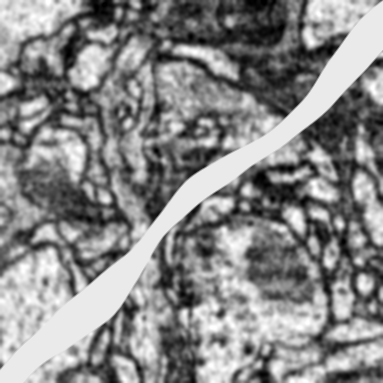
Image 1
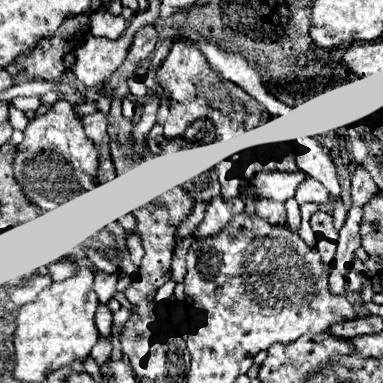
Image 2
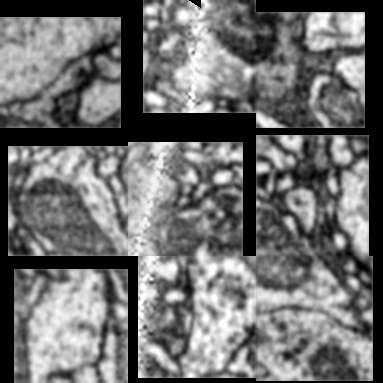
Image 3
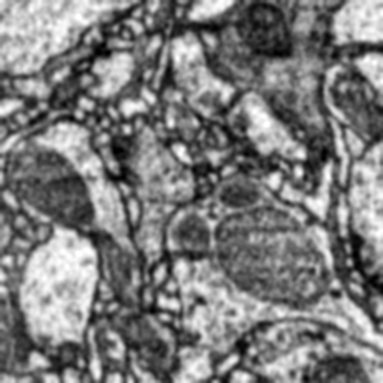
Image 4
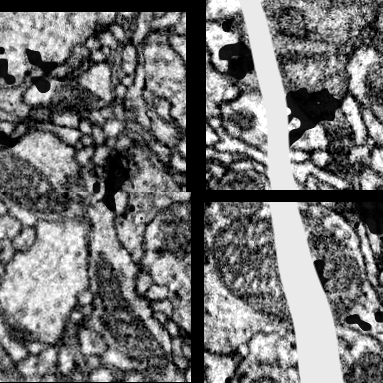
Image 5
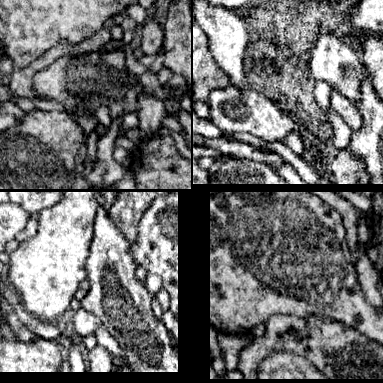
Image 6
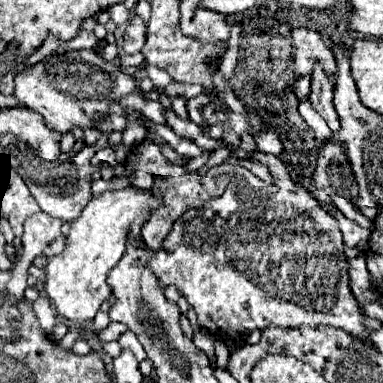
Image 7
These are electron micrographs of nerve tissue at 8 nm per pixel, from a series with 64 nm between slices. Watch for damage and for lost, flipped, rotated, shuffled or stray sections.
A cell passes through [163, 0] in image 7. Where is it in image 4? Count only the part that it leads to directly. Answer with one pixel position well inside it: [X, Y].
[210, 95]

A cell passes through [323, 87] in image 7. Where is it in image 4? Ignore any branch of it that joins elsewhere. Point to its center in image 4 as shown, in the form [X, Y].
[356, 145]

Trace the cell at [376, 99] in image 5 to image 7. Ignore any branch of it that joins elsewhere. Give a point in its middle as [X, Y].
[309, 49]

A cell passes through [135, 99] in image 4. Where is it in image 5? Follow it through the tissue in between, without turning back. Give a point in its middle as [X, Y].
[114, 126]

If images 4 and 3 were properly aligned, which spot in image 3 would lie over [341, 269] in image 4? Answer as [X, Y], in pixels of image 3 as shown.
[331, 257]

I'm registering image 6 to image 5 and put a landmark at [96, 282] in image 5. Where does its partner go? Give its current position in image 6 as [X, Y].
[97, 268]

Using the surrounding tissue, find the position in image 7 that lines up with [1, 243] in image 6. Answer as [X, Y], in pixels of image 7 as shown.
[31, 256]

